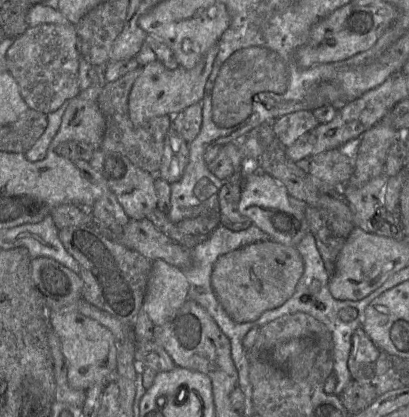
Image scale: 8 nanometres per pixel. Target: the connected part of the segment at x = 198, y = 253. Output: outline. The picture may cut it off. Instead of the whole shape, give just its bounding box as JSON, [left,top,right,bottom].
[192,223,268,272]

